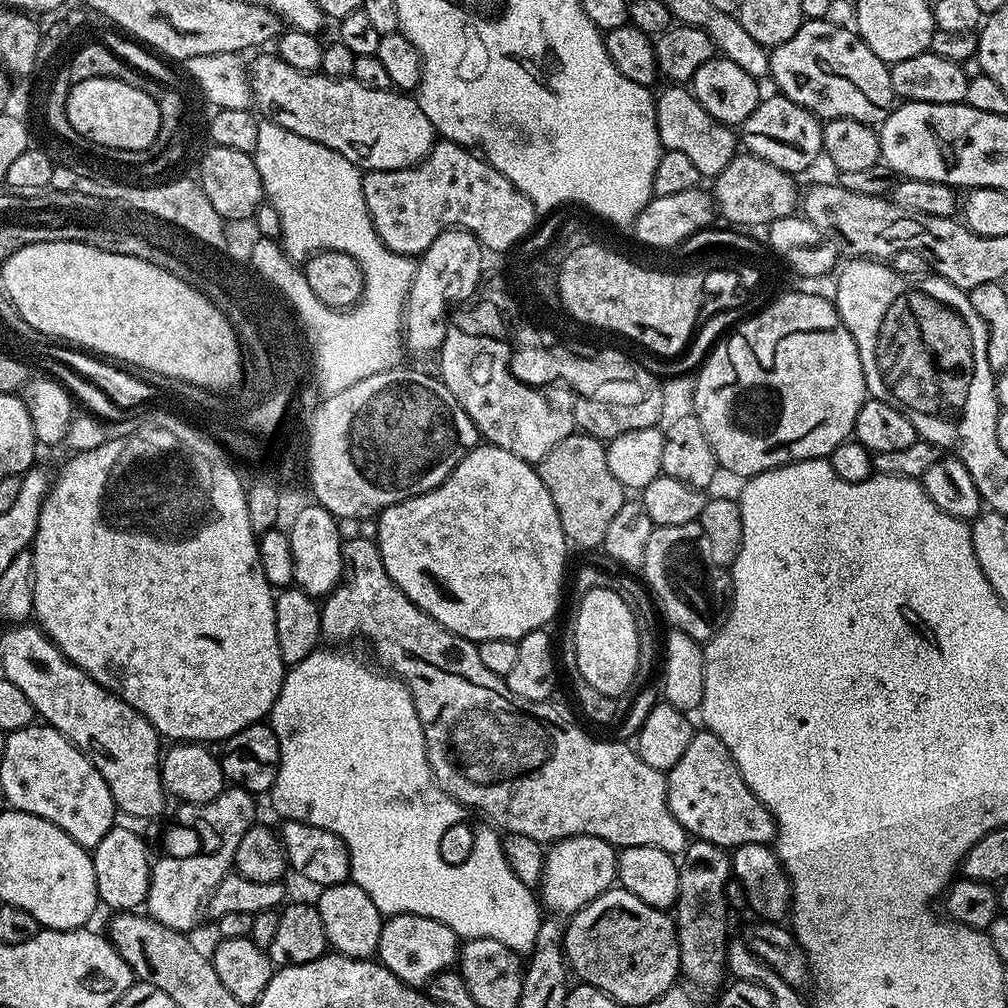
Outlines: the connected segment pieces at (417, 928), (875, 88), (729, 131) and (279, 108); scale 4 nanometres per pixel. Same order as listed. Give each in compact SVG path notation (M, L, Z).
M398 914L385 919L376 956L394 978L411 988L423 989L438 973L449 971L457 963L461 943L461 937L446 922L422 914Z
M805 19L804 25L794 34L794 38L782 42L771 49L768 58L770 80L777 84L779 95L790 98L790 102L798 102L806 110L810 110L821 121L834 118L854 118L863 124L880 126L894 109L898 97L890 82L890 68L884 63L870 46L851 27L843 28L835 24L835 19Z
M668 86L664 93L656 96L656 121L661 149L682 150L682 154L694 161L701 177L714 178L722 174L738 155L737 133L729 125L718 122L718 118L706 114L687 87Z
M275 54L260 56L250 64L250 83L255 107L261 113L264 111L268 115L265 117L271 123L294 134L302 134L302 138L310 138L310 142L318 142L342 154L342 158L354 162L361 170L377 172L411 168L427 156L438 139L438 133L433 128L430 118L422 114L419 99L399 90L370 90L362 86L362 82L351 78L336 80L320 72L294 70L294 66L286 66L286 62L282 62L282 58Z

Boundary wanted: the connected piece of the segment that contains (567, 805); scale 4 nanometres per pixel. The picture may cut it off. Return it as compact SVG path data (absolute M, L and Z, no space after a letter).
M352 536L343 541L346 579L323 601L320 635L325 641L365 636L376 651L375 659L408 687L414 710L426 738L428 761L440 788L457 800L485 812L497 829L526 834L540 844L551 845L571 836L593 836L613 846L654 846L673 854L683 853L690 843L684 828L670 814L665 773L646 766L631 747L595 740L548 702L530 702L510 690L507 679L486 670L476 644L442 626L426 614L386 574L375 539Z

